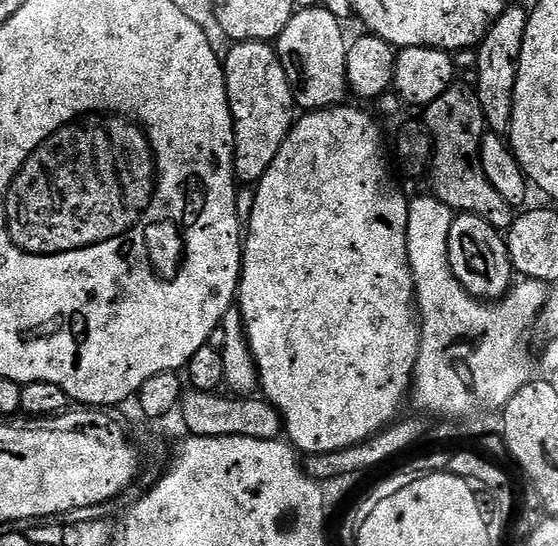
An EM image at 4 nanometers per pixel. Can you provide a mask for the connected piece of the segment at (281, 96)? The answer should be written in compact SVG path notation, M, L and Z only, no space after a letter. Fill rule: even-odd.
M235 42L231 47L234 48L224 55L224 66L226 92L234 118L234 174L243 184L254 185L268 173L296 122L296 91L281 54L275 48L273 51L269 42Z

